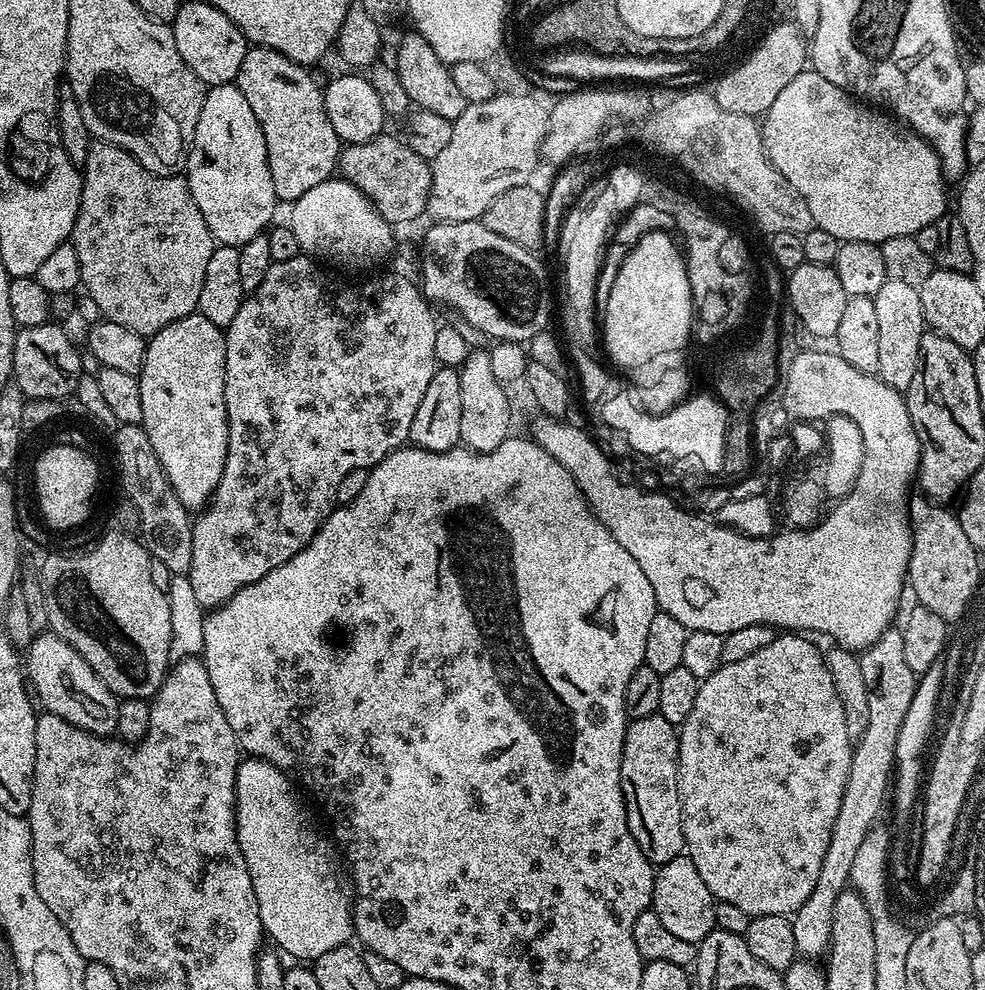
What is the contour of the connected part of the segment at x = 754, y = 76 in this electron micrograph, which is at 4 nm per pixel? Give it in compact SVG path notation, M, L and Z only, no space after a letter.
M782 22L769 36L767 44L752 60L734 72L731 69L723 73L714 87L714 95L718 105L730 114L744 114L755 118L763 117L774 106L774 98L778 98L778 90L786 90L794 78L805 71L802 58L810 58L810 48L799 29L792 22Z

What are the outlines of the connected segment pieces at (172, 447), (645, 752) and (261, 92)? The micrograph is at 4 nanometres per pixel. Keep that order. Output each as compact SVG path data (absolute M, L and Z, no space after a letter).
M193 314L178 322L170 322L148 340L146 362L138 377L142 394L142 425L150 438L165 478L187 510L200 510L211 500L222 470L226 466L228 449L228 419L226 418L226 342L224 332L210 318Z
M660 715L647 716L631 721L624 731L624 745L622 746L622 770L620 771L620 785L624 791L624 805L626 818L630 826L630 834L634 834L634 842L646 854L646 858L653 866L670 862L675 856L685 851L684 847L684 819L680 805L680 738L677 725L666 722Z
M252 46L249 47L246 58L242 58L242 66L234 81L236 87L242 90L242 94L246 94L246 102L250 102L250 110L254 110L258 126L262 126L262 134L266 138L270 174L274 178L277 201L280 202L284 200L291 202L302 198L306 190L318 186L318 182L329 179L337 171L338 157L342 151L342 141L334 134L330 118L326 118L321 85L316 85L315 78L308 72L311 71L305 65L294 63L272 48Z

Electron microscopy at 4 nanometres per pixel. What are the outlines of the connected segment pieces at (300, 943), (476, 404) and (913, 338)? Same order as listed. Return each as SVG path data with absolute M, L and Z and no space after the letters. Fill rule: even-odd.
M241 759L236 771L236 837L246 858L250 882L254 882L254 898L258 898L258 914L267 939L277 944L280 952L294 954L297 962L314 962L326 950L349 943L353 939L353 897L344 889L336 864L322 837L308 821L298 797L292 793L289 777L268 761Z
M469 351L458 368L462 386L462 430L460 444L474 452L489 452L508 439L514 409L507 401L505 385L494 376L491 358L487 351Z
M887 280L882 282L878 294L872 297L878 317L878 375L880 381L895 392L907 393L910 382L918 370L922 338L926 331L922 314L922 298L917 285L910 282Z

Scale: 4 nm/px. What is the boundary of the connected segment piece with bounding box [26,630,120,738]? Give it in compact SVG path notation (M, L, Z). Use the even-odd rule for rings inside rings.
M51 630L33 635L26 648L26 680L31 688L38 690L44 712L52 712L58 718L78 726L95 736L111 737L116 732L120 717L118 698L94 674L90 662Z

